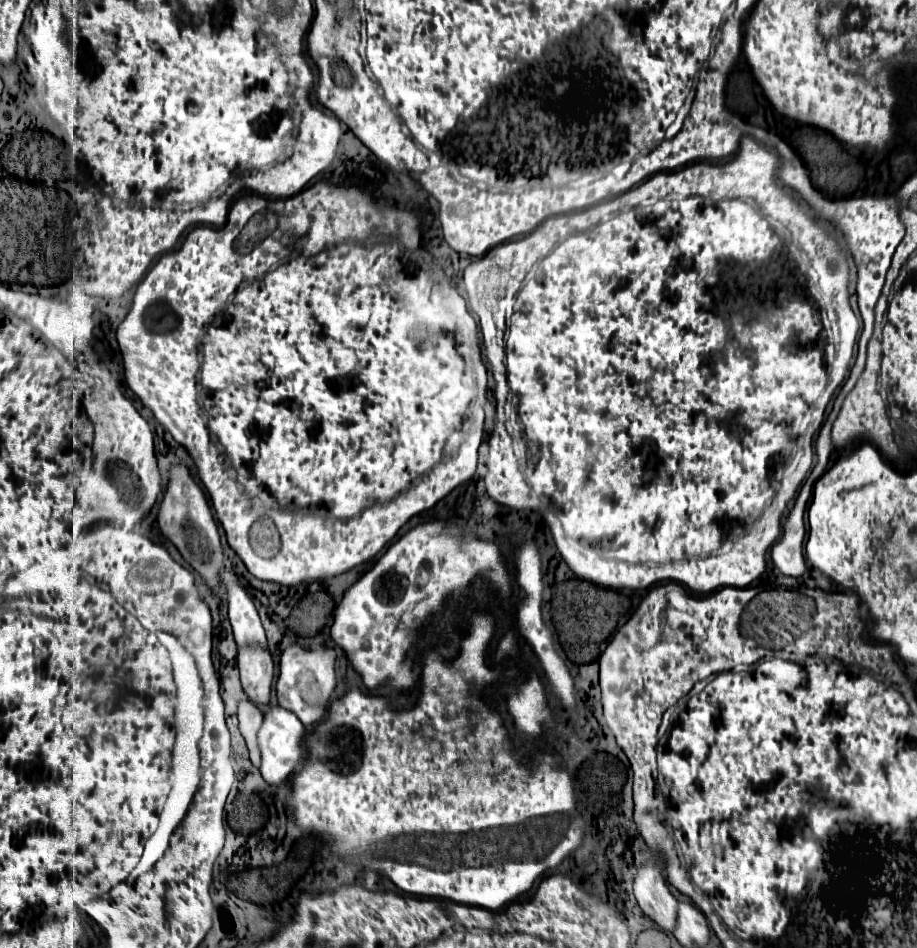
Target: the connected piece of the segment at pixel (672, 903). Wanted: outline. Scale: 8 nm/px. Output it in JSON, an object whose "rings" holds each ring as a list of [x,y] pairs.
{"rings":[[[656,862],[644,864],[634,880],[634,894],[642,912],[662,930],[672,932],[676,926],[678,900],[672,896],[662,870]]]}

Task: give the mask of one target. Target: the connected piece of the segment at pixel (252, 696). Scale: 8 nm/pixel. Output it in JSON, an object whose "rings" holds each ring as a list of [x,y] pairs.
{"rings":[[[240,648],[238,668],[248,700],[256,704],[268,704],[274,680],[274,662],[270,652],[262,648]]]}

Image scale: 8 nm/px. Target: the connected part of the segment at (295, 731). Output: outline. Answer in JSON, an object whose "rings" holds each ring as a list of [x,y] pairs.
{"rings":[[[276,706],[264,714],[264,724],[258,732],[258,744],[262,750],[262,778],[272,784],[272,786],[280,786],[284,784],[294,772],[298,772],[302,768],[302,758],[304,758],[304,726],[298,720],[296,714]]]}

